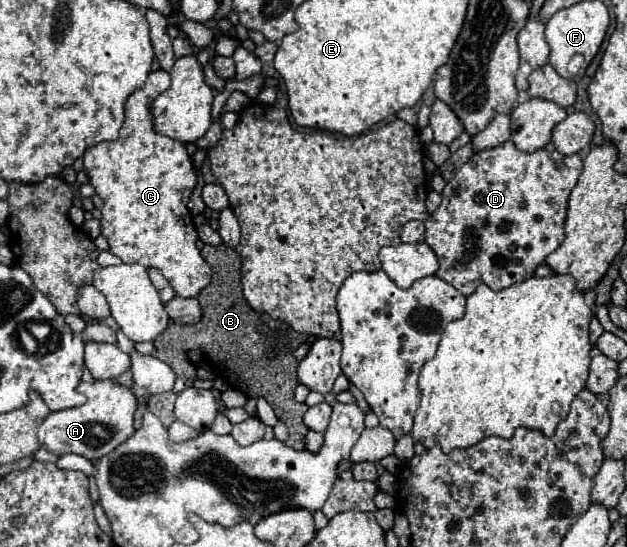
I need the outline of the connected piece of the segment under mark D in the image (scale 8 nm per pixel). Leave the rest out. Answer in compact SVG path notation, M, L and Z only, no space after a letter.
M505 141L503 145L495 147L495 149L485 149L485 151L479 151L475 153L457 173L455 177L445 185L441 197L441 205L439 209L429 215L429 219L425 221L425 243L435 251L441 267L439 271L435 273L439 279L451 283L459 293L463 293L465 297L469 297L477 287L479 283L485 283L489 289L505 289L505 287L511 287L513 283L521 283L529 277L535 275L535 269L545 263L547 255L553 253L555 249L559 249L559 245L563 243L563 237L565 237L565 231L563 231L563 225L565 225L565 217L567 217L567 201L569 201L569 195L573 191L573 187L577 185L577 179L581 175L581 169L583 169L583 163L581 163L581 157L579 155L561 155L559 151L547 151L547 149L539 149L539 151L533 151L533 153L523 153L515 147L513 141Z

